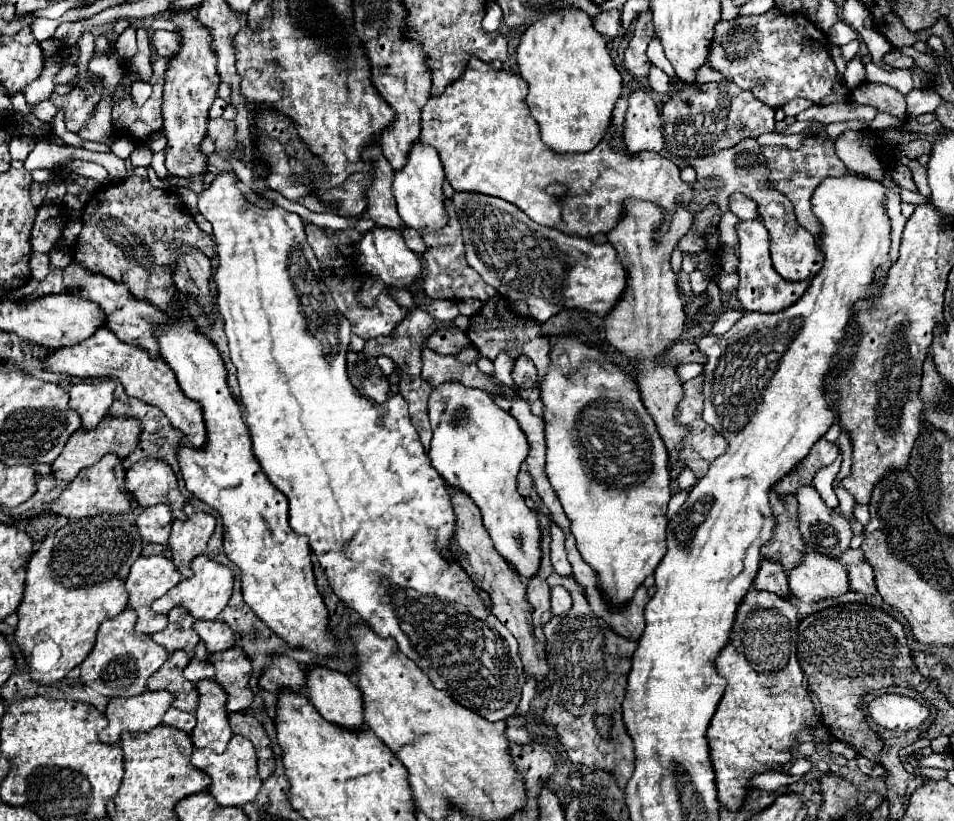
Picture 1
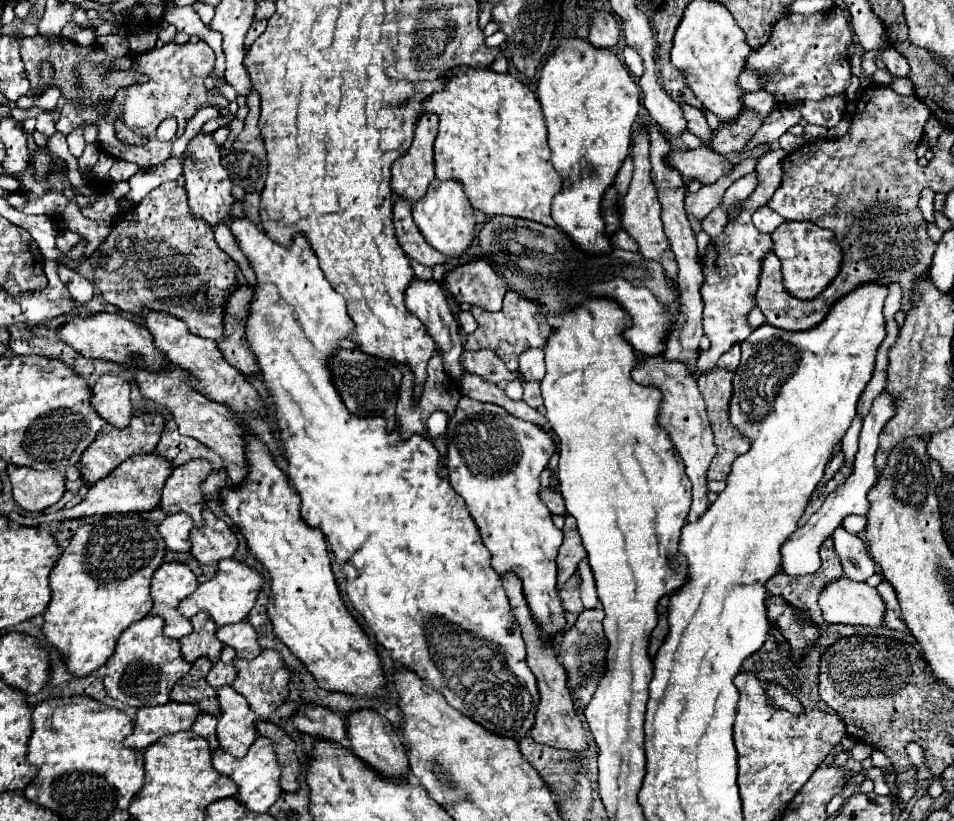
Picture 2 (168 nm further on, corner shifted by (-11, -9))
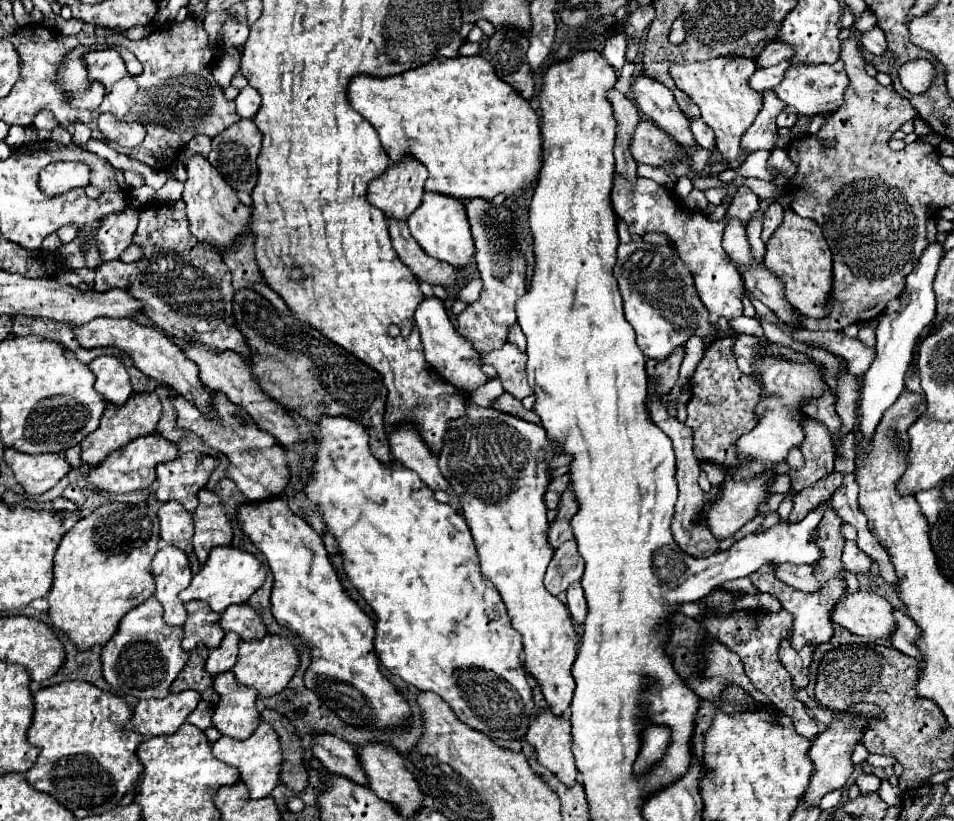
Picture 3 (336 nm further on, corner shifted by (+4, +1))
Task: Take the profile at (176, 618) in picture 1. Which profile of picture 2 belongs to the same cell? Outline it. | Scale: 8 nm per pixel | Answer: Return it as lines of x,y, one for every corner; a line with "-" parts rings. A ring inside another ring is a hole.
198,612
192,618
192,626
194,626
194,632
180,640
184,660
194,662
200,656
206,656
212,664
216,664
216,660
220,658
220,652
224,648
224,644
220,644
220,640
216,638
218,626
214,624
214,620
210,618
208,612

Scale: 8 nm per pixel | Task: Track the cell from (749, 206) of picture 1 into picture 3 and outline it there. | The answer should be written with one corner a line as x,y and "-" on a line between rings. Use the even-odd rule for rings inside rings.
779,202
769,204
769,208
767,208
765,214
763,214
763,234
761,234
763,242
769,240
769,236
771,236
773,230
781,224
781,220
783,220
783,206
781,206

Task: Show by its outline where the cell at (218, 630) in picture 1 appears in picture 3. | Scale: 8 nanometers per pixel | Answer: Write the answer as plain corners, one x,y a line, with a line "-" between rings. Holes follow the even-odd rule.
247,604
227,608
221,614
219,624
221,624
221,628
225,632
237,632
243,642
261,640
267,634
265,626
261,622
261,616
251,606
247,606

